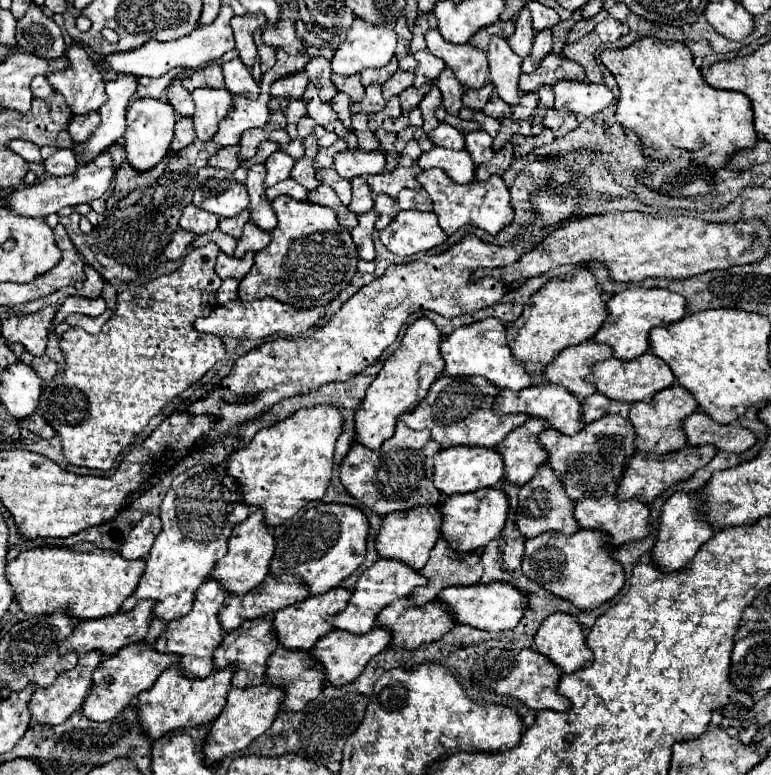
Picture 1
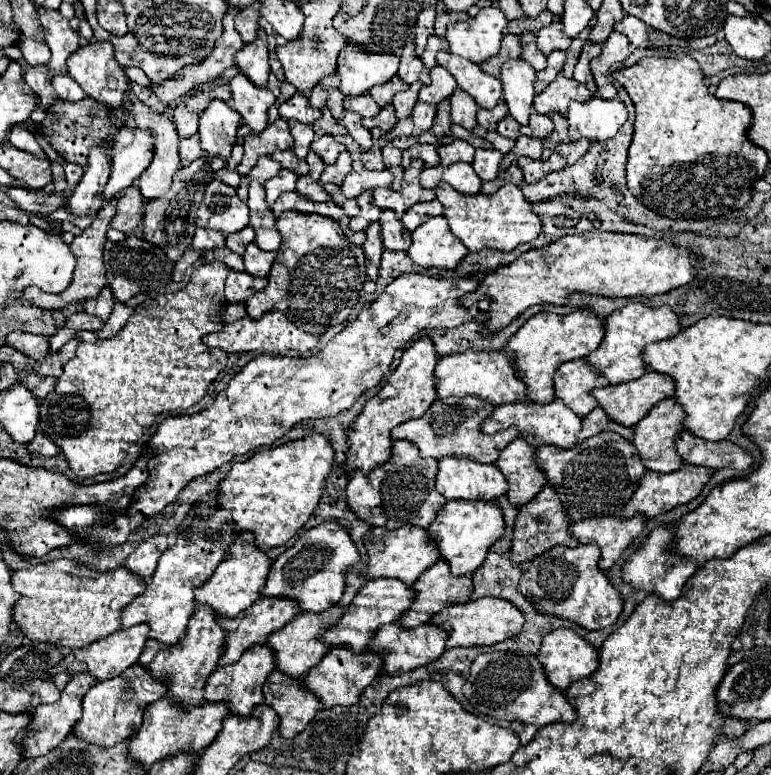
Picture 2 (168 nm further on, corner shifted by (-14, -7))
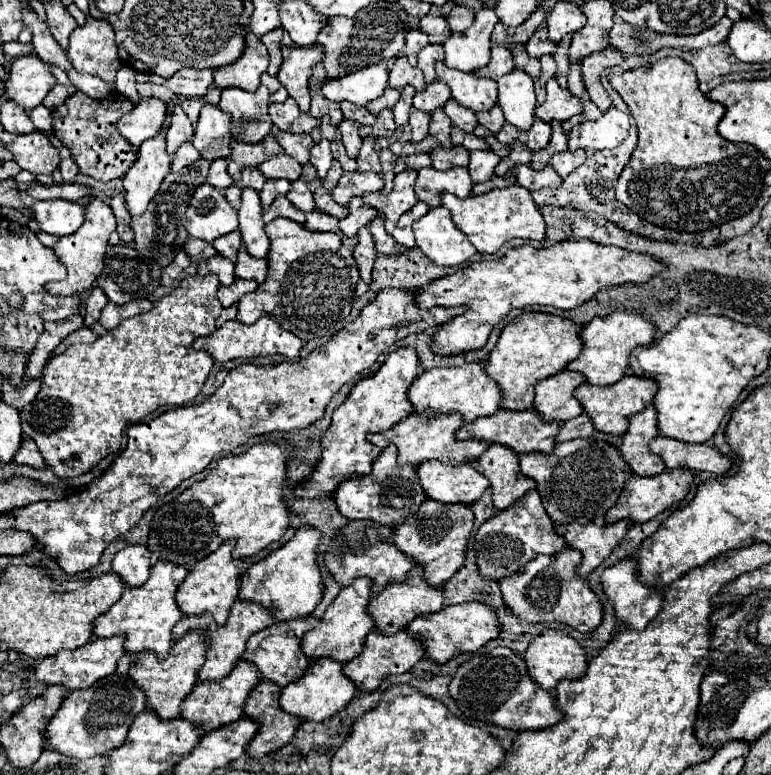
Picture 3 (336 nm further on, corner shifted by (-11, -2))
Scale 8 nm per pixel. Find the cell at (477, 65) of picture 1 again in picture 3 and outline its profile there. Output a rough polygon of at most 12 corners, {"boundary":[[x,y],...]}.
{"boundary":[[435,63],[453,99],[473,111],[497,101],[493,79]]}

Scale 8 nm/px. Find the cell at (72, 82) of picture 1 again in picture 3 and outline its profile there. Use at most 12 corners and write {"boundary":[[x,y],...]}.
{"boundary":[[87,17],[69,37],[75,71],[115,83],[115,33]]}

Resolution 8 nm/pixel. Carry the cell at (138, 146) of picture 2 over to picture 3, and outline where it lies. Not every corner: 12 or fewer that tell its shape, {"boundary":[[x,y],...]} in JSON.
{"boundary":[[143,99],[117,131],[135,151],[163,127],[165,103]]}

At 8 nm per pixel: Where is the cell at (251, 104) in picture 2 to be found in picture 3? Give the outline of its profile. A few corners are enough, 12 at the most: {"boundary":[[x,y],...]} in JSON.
{"boundary":[[223,89],[219,107],[233,137],[259,143],[271,133],[269,89]]}

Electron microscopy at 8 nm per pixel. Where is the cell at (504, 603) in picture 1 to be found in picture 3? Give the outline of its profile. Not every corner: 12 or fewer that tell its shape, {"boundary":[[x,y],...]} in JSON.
{"boundary":[[481,601],[419,615],[407,633],[445,663],[501,633]]}

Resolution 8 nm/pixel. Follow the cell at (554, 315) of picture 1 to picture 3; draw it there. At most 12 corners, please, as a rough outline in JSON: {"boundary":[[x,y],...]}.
{"boundary":[[525,313],[503,327],[485,369],[511,411],[583,349],[583,325]]}

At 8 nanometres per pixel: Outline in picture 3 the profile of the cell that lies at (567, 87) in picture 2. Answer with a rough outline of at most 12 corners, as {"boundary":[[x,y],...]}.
{"boundary":[[557,79],[547,81],[547,99],[535,115],[567,121],[583,111],[583,101]]}

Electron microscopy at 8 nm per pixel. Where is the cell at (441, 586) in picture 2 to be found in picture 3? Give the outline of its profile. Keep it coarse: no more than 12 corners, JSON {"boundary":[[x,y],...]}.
{"boundary":[[417,565],[369,605],[375,625],[403,631],[415,617],[443,609],[441,587]]}

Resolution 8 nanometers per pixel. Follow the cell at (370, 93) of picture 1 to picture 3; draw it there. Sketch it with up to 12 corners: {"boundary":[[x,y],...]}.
{"boundary":[[391,109],[377,115],[375,125],[361,125],[361,137],[391,137],[395,131]]}

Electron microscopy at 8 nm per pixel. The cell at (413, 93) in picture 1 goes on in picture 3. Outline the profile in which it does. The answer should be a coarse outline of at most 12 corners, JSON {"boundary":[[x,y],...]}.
{"boundary":[[411,107],[411,141],[427,135],[431,113]]}

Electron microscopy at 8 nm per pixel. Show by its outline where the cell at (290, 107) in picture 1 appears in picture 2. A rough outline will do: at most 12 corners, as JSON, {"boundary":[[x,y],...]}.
{"boundary":[[290,120],[292,152],[306,158],[314,140],[312,126]]}

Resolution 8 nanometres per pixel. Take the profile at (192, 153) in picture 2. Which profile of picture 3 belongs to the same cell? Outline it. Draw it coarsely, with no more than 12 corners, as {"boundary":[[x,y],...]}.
{"boundary":[[187,141],[173,155],[171,171],[179,171],[199,159]]}

